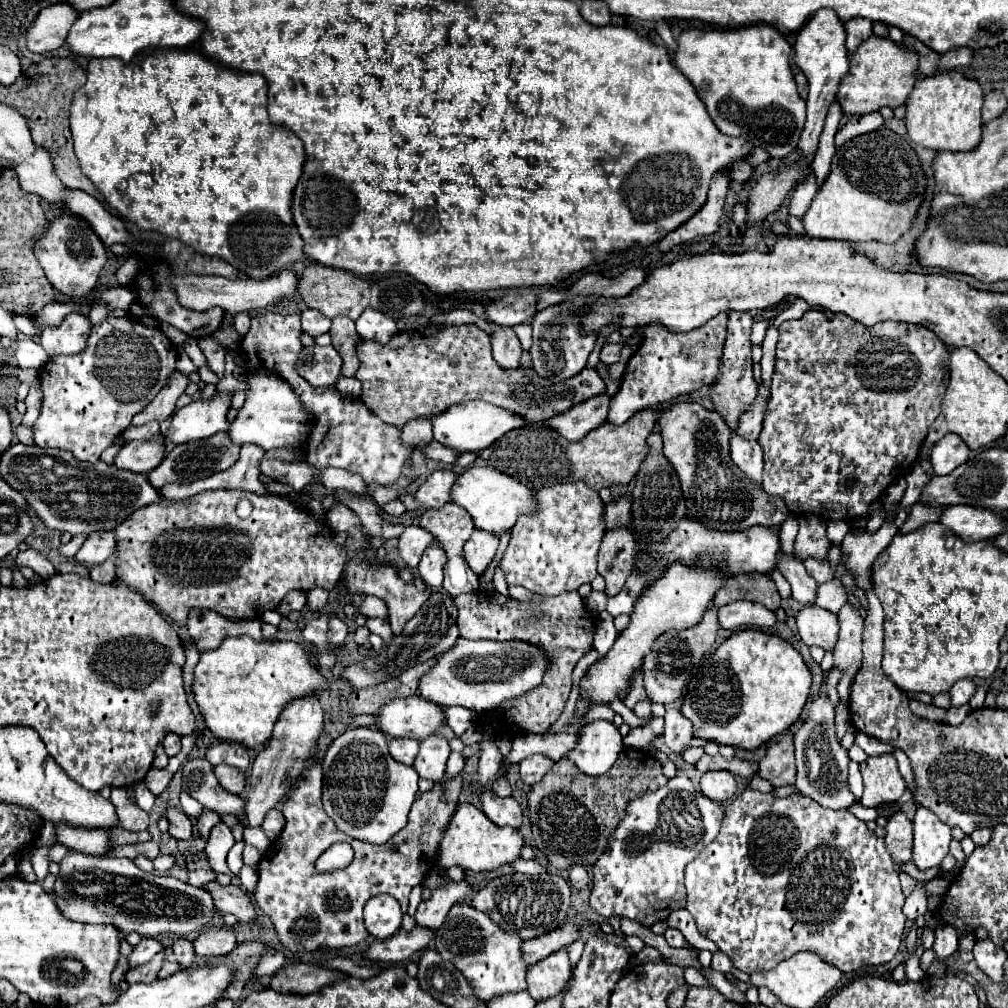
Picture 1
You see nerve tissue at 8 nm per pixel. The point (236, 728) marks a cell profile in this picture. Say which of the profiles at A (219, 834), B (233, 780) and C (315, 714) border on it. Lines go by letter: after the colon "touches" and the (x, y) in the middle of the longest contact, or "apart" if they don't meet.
A: apart
B: apart
C: touches (283, 709)

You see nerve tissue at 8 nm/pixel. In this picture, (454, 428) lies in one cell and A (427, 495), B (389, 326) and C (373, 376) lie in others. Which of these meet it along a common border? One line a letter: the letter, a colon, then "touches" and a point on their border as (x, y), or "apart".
A: apart
B: apart
C: touches (485, 401)

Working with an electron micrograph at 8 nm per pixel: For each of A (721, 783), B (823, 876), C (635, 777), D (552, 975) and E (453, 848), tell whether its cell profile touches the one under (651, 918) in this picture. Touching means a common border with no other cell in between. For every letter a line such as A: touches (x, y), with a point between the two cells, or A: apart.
A: touches (710, 799)
B: touches (698, 853)
C: touches (622, 817)
D: apart
E: apart

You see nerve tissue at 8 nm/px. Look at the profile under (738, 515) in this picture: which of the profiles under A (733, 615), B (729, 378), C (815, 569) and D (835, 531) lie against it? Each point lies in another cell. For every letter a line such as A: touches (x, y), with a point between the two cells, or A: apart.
A: apart
B: touches (722, 420)
C: apart
D: apart

